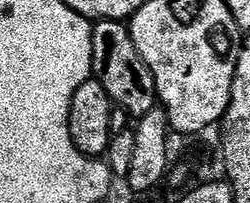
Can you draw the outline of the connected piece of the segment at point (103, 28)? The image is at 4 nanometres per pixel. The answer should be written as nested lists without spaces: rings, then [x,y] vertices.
[[[119,19],[99,20],[92,28],[92,78],[98,80],[113,107],[126,109],[129,120],[146,117],[158,105],[154,73],[142,61],[131,30]]]

